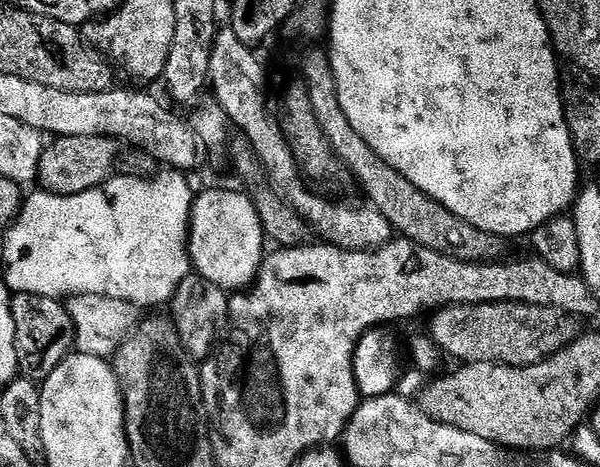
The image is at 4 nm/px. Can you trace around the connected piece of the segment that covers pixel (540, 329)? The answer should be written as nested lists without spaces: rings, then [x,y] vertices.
[[[509,300],[500,303],[481,303],[478,306],[445,307],[435,312],[431,318],[432,332],[430,337],[441,352],[446,352],[458,359],[457,362],[498,363],[508,367],[530,367],[542,363],[577,338],[577,323],[573,316],[551,307],[532,306],[525,303],[511,303]]]

